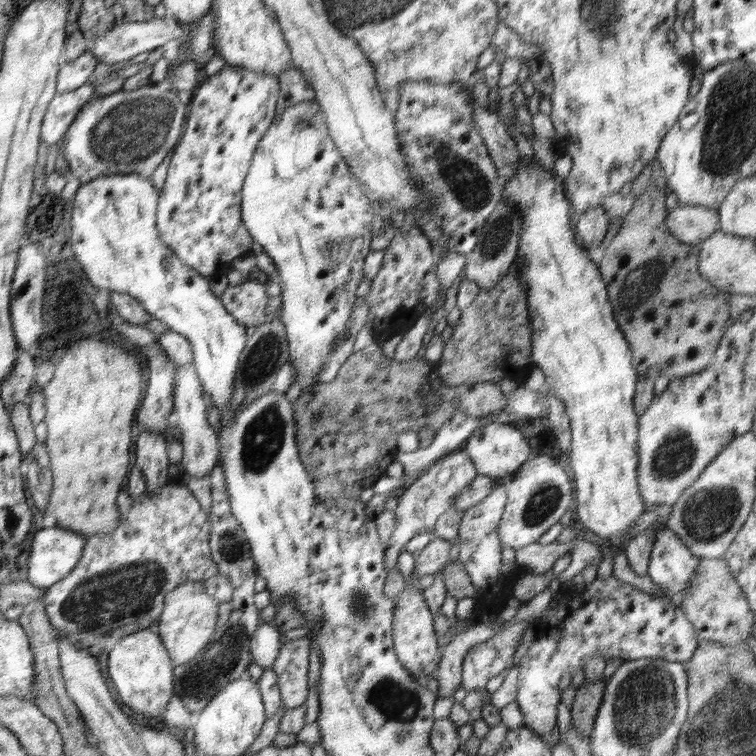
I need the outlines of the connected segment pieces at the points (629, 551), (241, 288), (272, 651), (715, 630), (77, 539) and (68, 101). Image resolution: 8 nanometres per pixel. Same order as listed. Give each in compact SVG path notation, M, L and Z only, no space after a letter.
M656 521L636 535L631 538L630 542L624 548L628 562L638 575L646 575L648 572L648 565L650 560L650 552L652 552L652 544L656 540L656 534L665 528L664 521Z
M254 280L236 286L228 284L220 300L236 322L247 328L258 327L267 321L269 296L266 294L266 283Z
M261 622L250 643L250 657L262 668L272 668L280 652L282 642L283 635L275 626Z
M698 557L698 570L692 586L682 594L680 606L688 621L696 629L700 640L713 641L724 646L747 644L753 636L754 611L750 609L746 595L739 588L728 563L723 558Z
M57 525L50 528L43 528L34 534L28 557L27 580L39 589L47 589L62 580L80 561L82 549L86 544L86 536L78 534L74 530L64 530L64 527Z
M90 82L74 90L56 94L50 101L41 124L41 141L49 145L58 142L70 128L80 109L95 95L94 85Z

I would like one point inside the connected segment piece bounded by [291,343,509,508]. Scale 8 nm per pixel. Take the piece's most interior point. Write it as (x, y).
(345, 447)

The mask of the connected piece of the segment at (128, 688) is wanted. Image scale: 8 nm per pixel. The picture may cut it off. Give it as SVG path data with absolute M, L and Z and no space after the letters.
M148 628L127 635L108 651L108 672L120 694L121 706L137 720L146 722L155 716L162 718L174 692L174 669L172 659L158 632L152 632Z

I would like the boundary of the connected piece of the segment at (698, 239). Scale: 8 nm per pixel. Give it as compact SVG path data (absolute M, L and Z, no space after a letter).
M678 204L666 214L666 226L680 242L698 245L718 231L718 210Z

